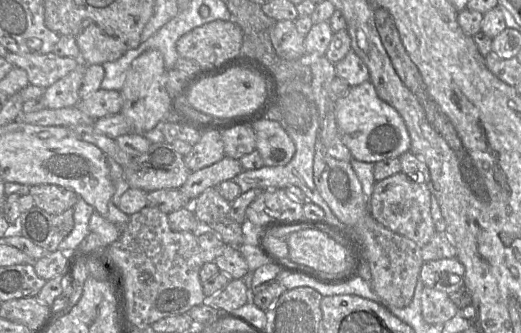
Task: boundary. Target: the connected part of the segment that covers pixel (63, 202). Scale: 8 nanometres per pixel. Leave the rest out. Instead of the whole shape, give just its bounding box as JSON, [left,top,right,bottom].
[28,184,79,214]

